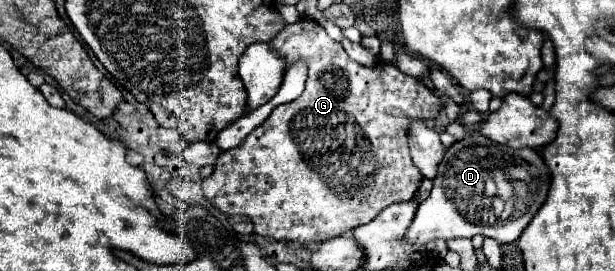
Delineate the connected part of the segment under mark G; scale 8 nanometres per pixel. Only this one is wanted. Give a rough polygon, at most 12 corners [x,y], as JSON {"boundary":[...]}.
{"boundary":[[310,19],[308,65],[202,181],[276,241],[326,241],[420,187],[408,119],[436,91]]}

